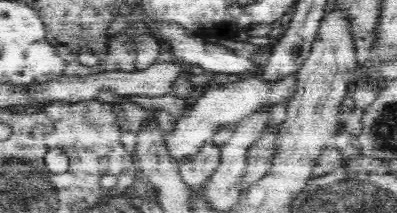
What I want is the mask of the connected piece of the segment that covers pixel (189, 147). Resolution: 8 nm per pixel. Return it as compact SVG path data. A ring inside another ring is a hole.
M296 73L284 76L276 82L266 82L258 75L250 75L244 80L230 84L214 84L202 89L202 94L190 110L183 115L177 115L176 126L172 134L164 135L166 149L170 157L179 166L188 158L196 156L203 146L212 139L218 128L222 125L233 126L252 113L259 113L264 107L272 108L274 105L287 101L290 102L295 93Z

